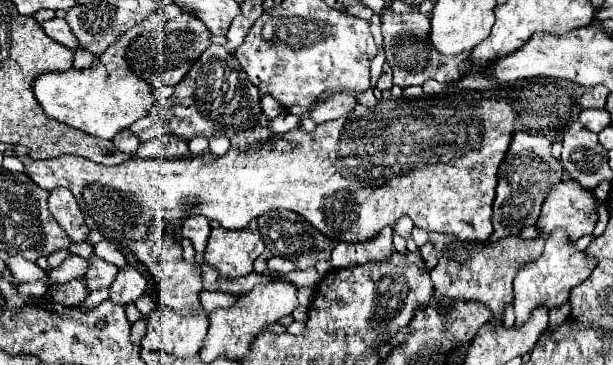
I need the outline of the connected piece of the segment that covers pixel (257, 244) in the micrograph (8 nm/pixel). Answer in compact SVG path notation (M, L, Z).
M216 223L210 225L212 227L212 233L210 233L210 239L208 239L208 247L206 247L206 263L214 265L224 277L240 277L240 275L248 275L252 273L252 263L254 259L264 251L264 241L260 237L258 231L248 231L248 229L242 229L242 231L228 231Z

